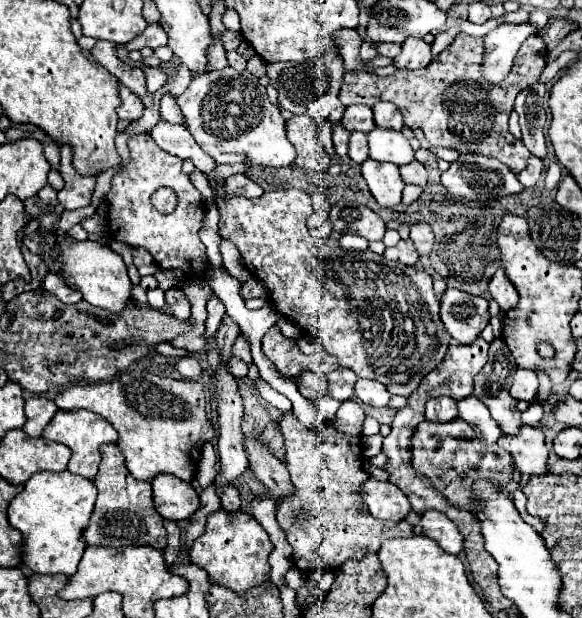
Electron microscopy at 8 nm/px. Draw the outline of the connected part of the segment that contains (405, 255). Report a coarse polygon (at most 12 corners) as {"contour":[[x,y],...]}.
{"contour":[[411,240],[385,248],[387,260],[413,266],[419,260]]}

